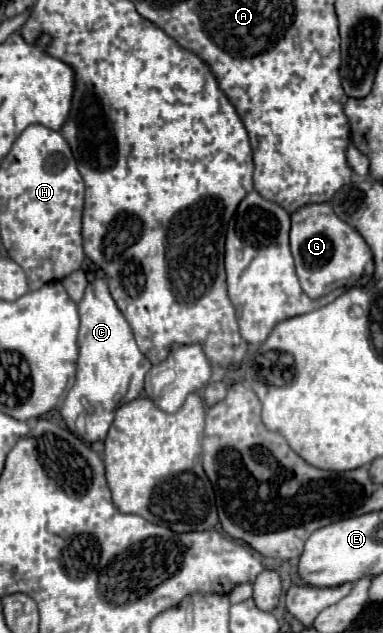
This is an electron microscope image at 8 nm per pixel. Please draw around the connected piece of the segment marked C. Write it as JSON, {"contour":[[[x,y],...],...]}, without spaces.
{"contour":[[[96,277],[88,283],[82,301],[78,303],[80,335],[78,335],[78,373],[66,395],[60,415],[68,429],[86,443],[104,441],[114,421],[114,413],[124,403],[136,399],[144,389],[144,377],[150,371],[150,361],[136,347],[130,325],[110,297],[104,279]]]}

